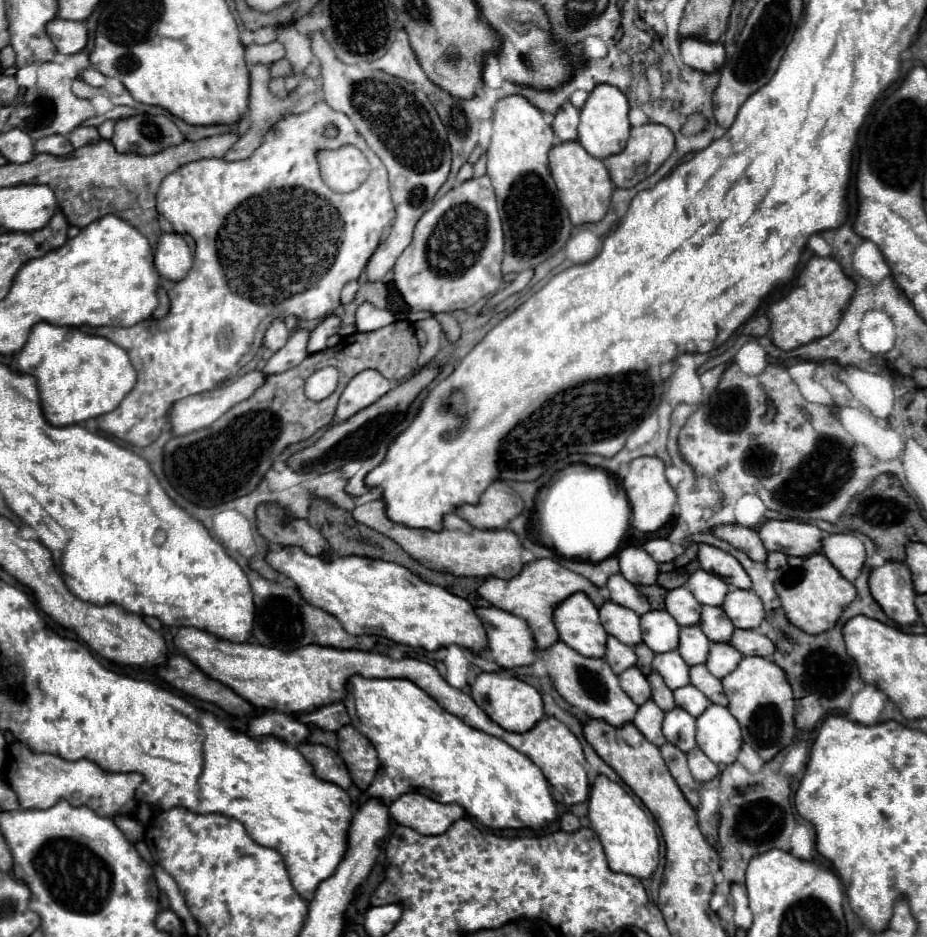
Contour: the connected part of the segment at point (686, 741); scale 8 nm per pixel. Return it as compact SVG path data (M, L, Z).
M680 707L666 713L662 731L664 731L666 739L684 753L688 753L690 749L696 747L696 739L694 739L696 719L690 713L686 713L684 709L680 709Z

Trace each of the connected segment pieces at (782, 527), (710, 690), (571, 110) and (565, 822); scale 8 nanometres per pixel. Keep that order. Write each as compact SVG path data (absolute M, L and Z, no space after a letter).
M768 521L760 529L760 537L768 551L782 551L786 555L810 557L822 549L824 531L800 521Z
M694 665L694 667L690 669L690 683L692 683L694 687L698 687L712 703L724 705L724 707L728 705L728 699L726 699L726 695L724 695L724 689L722 689L720 679L714 677L714 675L706 669L706 665Z
M564 103L552 121L554 135L560 141L576 141L578 139L578 133L576 133L578 117L580 117L580 111L572 103Z
M564 813L564 815L560 817L560 829L566 831L566 833L576 833L576 831L580 829L578 817L572 815L572 813Z

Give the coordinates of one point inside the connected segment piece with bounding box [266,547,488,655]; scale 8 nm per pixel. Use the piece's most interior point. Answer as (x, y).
(369, 597)

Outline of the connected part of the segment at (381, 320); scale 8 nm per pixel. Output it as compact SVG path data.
M362 303L356 311L356 329L358 331L376 331L396 321L396 315L388 309L380 311L372 303Z

